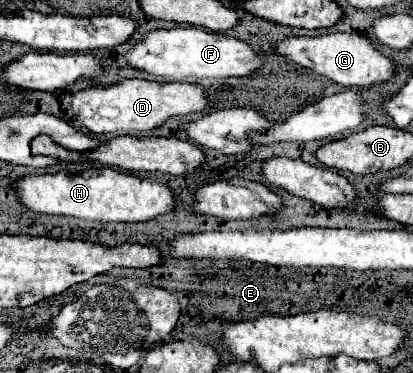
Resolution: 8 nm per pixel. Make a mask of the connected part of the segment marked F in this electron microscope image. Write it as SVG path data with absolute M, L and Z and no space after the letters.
M197 27L153 29L145 35L145 39L137 41L131 47L127 61L135 69L143 69L147 73L173 81L189 81L191 77L193 81L205 77L245 77L261 67L259 57L251 51L247 43L231 35L213 33Z

